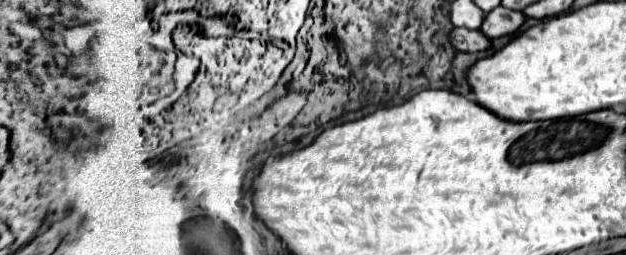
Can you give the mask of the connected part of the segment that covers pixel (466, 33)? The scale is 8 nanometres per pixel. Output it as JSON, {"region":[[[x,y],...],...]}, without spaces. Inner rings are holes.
{"region":[[[457,28],[451,32],[451,44],[459,52],[483,52],[491,48],[491,38],[487,38],[481,30]]]}

